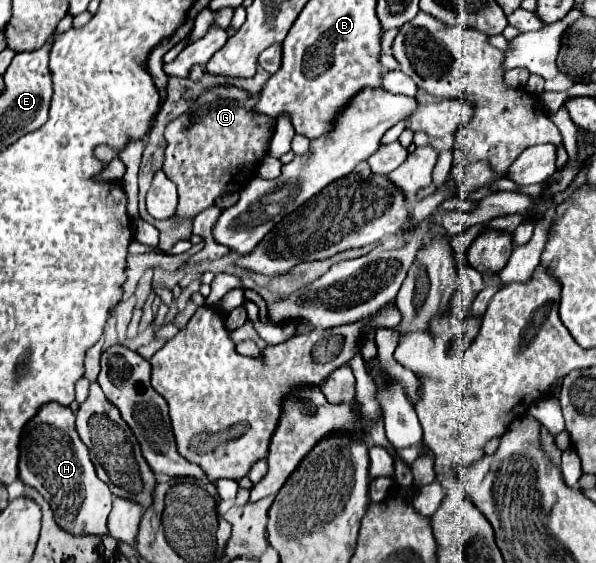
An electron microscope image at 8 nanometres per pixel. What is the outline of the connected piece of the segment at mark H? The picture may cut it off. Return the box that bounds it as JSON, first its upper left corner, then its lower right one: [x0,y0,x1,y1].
[20,402,112,536]

